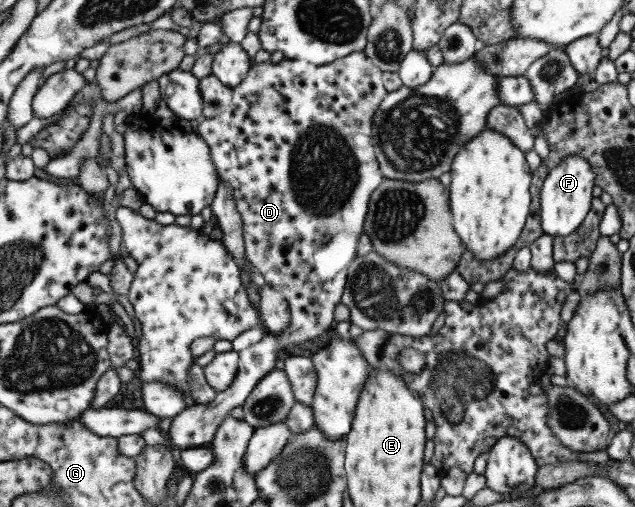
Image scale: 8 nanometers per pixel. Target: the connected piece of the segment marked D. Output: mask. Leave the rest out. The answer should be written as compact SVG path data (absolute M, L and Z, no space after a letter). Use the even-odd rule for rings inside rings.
M362 51L318 66L289 59L277 63L251 62L245 74L246 77L231 88L231 102L227 107L215 116L201 118L196 134L209 147L219 181L226 181L232 191L235 209L241 218L245 259L264 278L264 284L286 300L290 321L284 331L266 331L261 341L237 353L234 379L226 389L216 392L208 405L186 406L171 418L167 438L178 451L206 446L222 418L228 416L233 407L242 405L258 380L274 368L277 352L286 352L287 344L312 340L330 328L333 309L341 303L350 261L357 257L356 247L363 232L370 194L384 178L372 151L371 127L372 115L387 91L380 69Z

